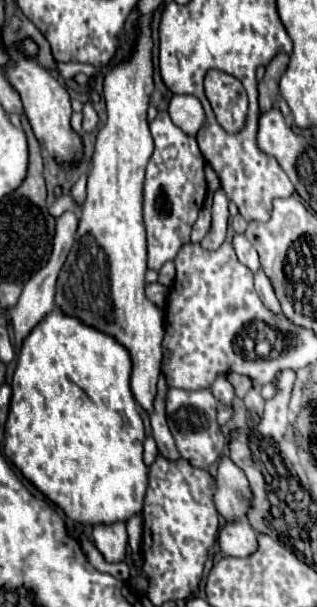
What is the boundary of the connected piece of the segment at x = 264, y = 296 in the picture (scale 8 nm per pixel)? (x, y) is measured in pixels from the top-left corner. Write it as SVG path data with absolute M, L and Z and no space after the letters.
M262 269L258 273L254 273L254 285L256 285L256 293L260 295L262 303L272 311L272 313L282 313L282 307L280 307L280 301L276 299L274 291L272 291L272 285L268 281L268 277L262 273Z

